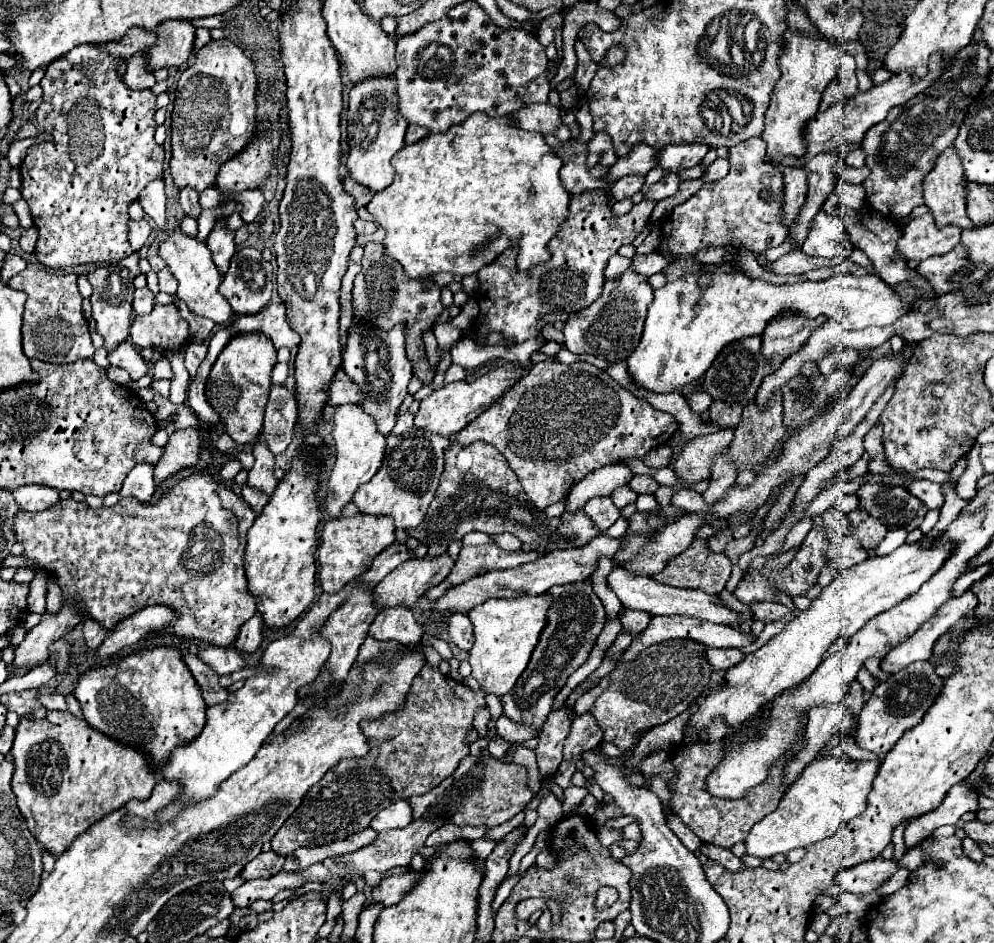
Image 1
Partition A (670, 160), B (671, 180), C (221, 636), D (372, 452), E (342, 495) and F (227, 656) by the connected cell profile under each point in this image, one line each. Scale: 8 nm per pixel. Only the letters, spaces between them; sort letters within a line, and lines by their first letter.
A
B
C
D E
F

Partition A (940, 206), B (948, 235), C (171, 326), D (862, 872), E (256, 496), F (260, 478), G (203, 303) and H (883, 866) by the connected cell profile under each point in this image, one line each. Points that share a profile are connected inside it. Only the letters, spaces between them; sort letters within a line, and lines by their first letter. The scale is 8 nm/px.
A
B
C
D H
E
F
G

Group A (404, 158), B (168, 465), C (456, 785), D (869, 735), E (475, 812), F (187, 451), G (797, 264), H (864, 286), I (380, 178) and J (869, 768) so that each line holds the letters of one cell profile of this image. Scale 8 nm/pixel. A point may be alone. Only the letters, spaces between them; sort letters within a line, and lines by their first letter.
A
B F
C E
D
G
H
I
J

